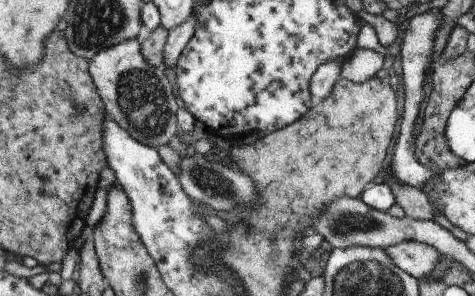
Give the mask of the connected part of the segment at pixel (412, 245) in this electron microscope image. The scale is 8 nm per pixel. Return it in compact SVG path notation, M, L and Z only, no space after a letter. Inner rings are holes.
M403 241L383 250L400 269L416 279L429 275L440 259L435 248L417 241Z

